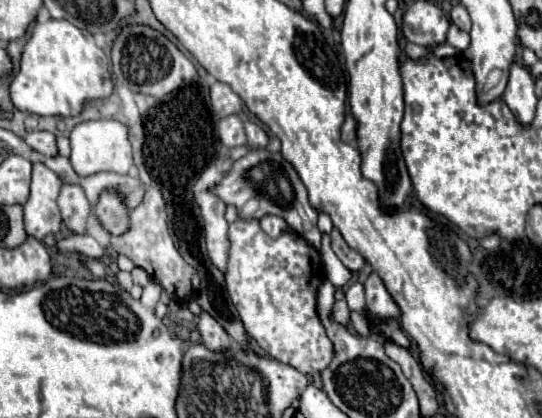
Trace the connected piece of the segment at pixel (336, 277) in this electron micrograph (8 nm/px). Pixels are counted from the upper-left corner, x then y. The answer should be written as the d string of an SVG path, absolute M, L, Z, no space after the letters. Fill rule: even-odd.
M328 235L322 237L322 249L320 249L320 253L322 253L322 263L324 263L326 277L330 279L330 283L332 283L336 289L344 287L344 285L352 279L352 271L350 271L348 267L344 267L342 261L334 255L334 251L332 251L332 247L330 247Z

